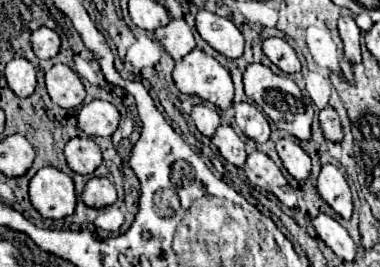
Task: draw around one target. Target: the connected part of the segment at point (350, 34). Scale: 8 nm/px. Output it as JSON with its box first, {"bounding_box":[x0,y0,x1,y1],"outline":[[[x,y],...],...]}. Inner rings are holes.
{"bounding_box":[338,16,360,64],"outline":[[[342,16],[338,20],[338,30],[340,30],[340,38],[344,40],[344,56],[352,62],[358,64],[360,58],[360,28],[356,26],[352,16]]]}

